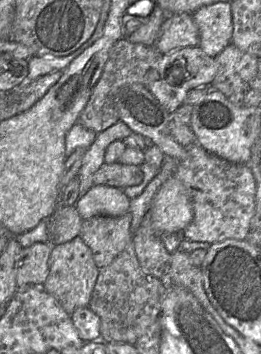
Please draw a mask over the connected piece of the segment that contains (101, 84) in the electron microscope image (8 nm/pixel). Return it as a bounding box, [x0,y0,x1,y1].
[77,39,163,132]

